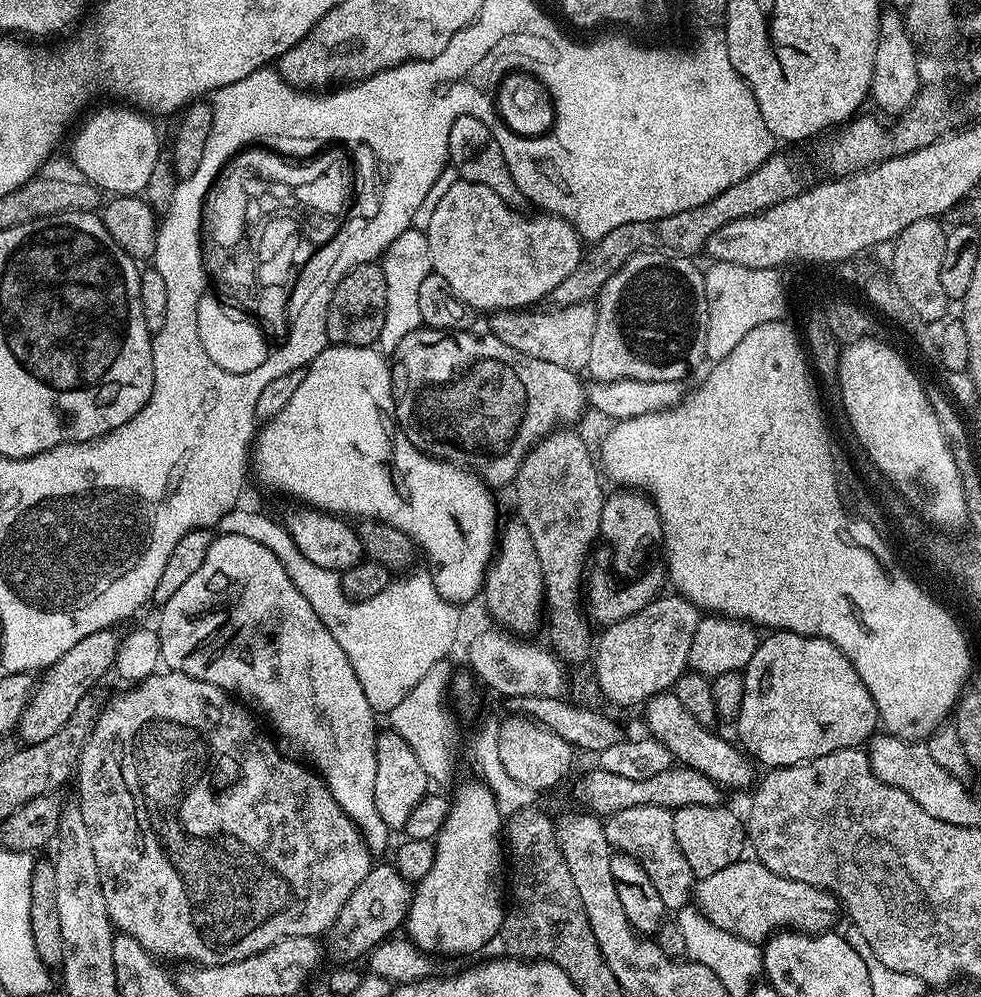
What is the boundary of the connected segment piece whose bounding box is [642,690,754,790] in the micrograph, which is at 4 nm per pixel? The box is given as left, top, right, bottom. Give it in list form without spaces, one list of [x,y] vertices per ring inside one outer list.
[[[672,690],[659,692],[657,696],[649,698],[643,705],[642,711],[644,711],[644,724],[648,727],[647,735],[662,746],[666,746],[666,750],[677,765],[706,774],[706,778],[710,778],[724,790],[753,787],[753,761],[731,739],[723,740],[722,737],[712,733],[714,731],[711,727],[699,724],[695,715],[678,702]]]

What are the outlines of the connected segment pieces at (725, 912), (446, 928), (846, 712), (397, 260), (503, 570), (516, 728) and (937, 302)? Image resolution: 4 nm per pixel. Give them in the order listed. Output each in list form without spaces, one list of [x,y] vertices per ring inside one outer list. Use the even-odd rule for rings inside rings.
[[[755,858],[735,860],[718,874],[703,877],[695,885],[694,904],[714,926],[759,946],[781,930],[815,934],[835,929],[836,915],[842,912],[840,901],[831,892],[794,878],[782,878]]]
[[[473,778],[451,797],[448,817],[436,835],[436,857],[430,874],[415,885],[406,921],[406,936],[422,952],[433,957],[468,956],[480,952],[500,934],[506,911],[506,852],[502,847],[502,815],[487,785]]]
[[[773,631],[761,639],[754,658],[750,658],[742,675],[744,693],[742,710],[734,721],[735,739],[757,765],[765,764],[765,769],[805,764],[808,760],[834,754],[834,750],[861,747],[877,731],[878,717],[874,698],[870,698],[870,690],[866,690],[862,678],[858,678],[858,670],[854,670],[842,650],[838,650],[838,646],[828,640],[793,632]]]
[[[419,227],[408,228],[390,246],[379,261],[380,268],[386,274],[386,318],[382,322],[382,334],[378,341],[381,353],[391,354],[395,352],[398,342],[406,338],[414,330],[422,325],[418,314],[418,290],[422,282],[432,273],[430,262],[430,246],[428,245],[427,231],[418,230]]]
[[[512,518],[508,525],[498,532],[498,543],[484,574],[482,601],[488,612],[509,633],[532,632],[542,624],[542,609],[545,607],[544,575],[542,562],[538,562],[538,550],[534,550],[534,538],[530,538],[530,530],[526,530],[519,518]]]
[[[515,714],[507,718],[509,720],[504,720],[498,730],[499,760],[502,761],[506,773],[522,786],[532,788],[537,794],[543,794],[547,788],[562,783],[564,775],[572,768],[572,745],[558,738],[550,729],[537,724],[535,720]]]
[[[927,216],[918,218],[918,222],[910,222],[906,230],[894,237],[892,248],[892,270],[890,277],[902,292],[902,297],[914,310],[917,321],[940,320],[948,312],[950,301],[946,290],[942,290],[942,254],[946,254],[946,238],[948,233],[939,219]]]

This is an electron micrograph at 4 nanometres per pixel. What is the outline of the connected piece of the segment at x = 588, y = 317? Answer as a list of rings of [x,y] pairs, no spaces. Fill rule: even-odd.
[[[595,303],[575,304],[565,308],[552,306],[549,309],[549,312],[497,310],[490,316],[491,335],[530,358],[538,358],[542,362],[554,362],[554,366],[562,366],[575,373],[587,369],[590,362],[590,342],[594,338]]]

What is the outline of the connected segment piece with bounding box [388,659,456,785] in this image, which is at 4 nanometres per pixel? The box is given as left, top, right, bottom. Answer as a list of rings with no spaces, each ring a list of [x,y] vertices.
[[[442,659],[435,663],[417,686],[414,686],[414,689],[410,690],[409,694],[406,694],[388,714],[391,731],[406,740],[407,745],[417,755],[422,770],[426,771],[429,781],[435,785],[448,783],[454,774],[456,764],[454,758],[456,722],[447,706],[443,704],[444,696],[446,700],[454,675],[454,667],[452,668],[449,662],[447,659]]]

